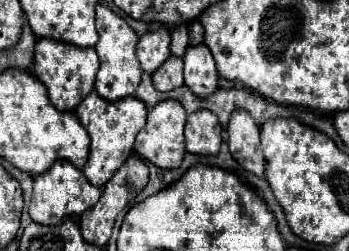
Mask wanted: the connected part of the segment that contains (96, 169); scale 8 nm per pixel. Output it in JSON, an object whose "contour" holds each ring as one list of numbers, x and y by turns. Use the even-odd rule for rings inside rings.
{"contour":[[90,92,76,108,76,116,92,138,90,156,88,156,88,162,82,168,82,172,92,186,102,188,114,176,114,172,130,158,134,138,146,124,146,116,148,116,146,104,134,96,128,96,114,104,114,102,100,98,96,92]]}

